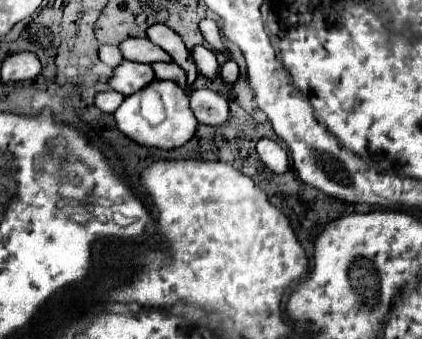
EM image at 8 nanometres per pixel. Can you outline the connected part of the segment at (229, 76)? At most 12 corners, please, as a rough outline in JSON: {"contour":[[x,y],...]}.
{"contour":[[233,60],[221,66],[221,78],[233,84],[239,68]]}

